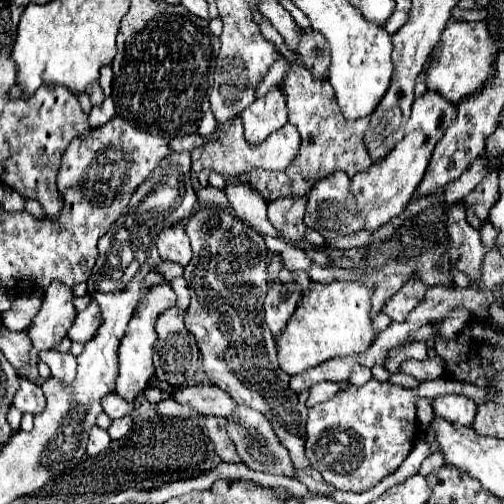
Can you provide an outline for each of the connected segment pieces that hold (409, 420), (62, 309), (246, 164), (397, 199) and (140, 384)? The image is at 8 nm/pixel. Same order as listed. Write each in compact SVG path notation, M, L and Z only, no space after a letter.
M441 376L435 380L425 380L416 390L402 388L402 386L396 386L396 384L390 384L390 382L378 382L378 380L372 378L364 386L346 386L328 402L312 406L308 410L308 422L306 422L306 458L308 458L308 462L312 464L312 468L316 468L322 474L324 482L332 484L338 490L364 492L364 490L372 488L382 478L396 472L396 468L410 454L410 450L414 446L414 438L418 434L416 400L420 396L435 394L436 397L444 394L462 394L473 399L477 405L485 402L487 398L485 389L444 378L444 376Z
M60 280L52 282L44 292L44 302L34 318L34 326L28 330L32 340L32 366L38 362L38 352L56 348L66 336L76 318L74 292Z
M236 116L236 118L230 118L228 122L224 122L216 128L216 138L212 138L210 142L204 144L202 156L192 164L192 172L198 174L204 168L208 168L208 170L214 170L220 174L240 176L240 174L252 170L254 166L266 168L266 170L286 170L294 162L298 150L300 150L300 134L292 124L286 124L284 130L270 134L270 138L264 140L260 146L252 146L244 138L244 128L242 128L240 116Z
M432 90L424 92L424 96L414 100L412 104L412 116L408 120L404 138L396 142L396 146L384 158L376 160L368 170L352 178L350 192L354 196L356 208L360 210L360 216L364 218L366 232L374 234L380 226L388 224L392 218L400 216L408 208L420 180L424 178L432 150L436 142L444 136L454 116L456 116L456 106L452 102L444 100L440 94Z
M160 284L160 286L152 286L146 296L142 298L140 306L136 308L136 314L132 316L130 324L128 324L128 330L120 342L120 348L118 348L118 358L120 358L120 376L116 380L116 394L120 398L124 398L126 402L136 402L140 398L140 394L148 388L150 384L150 378L154 376L154 342L158 340L158 334L154 330L156 326L156 320L160 316L162 310L170 308L172 304L176 302L176 294L172 292L170 284Z

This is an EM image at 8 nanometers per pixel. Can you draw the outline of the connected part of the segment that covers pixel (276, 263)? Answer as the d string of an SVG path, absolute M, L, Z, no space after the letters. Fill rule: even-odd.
M274 252L270 256L270 264L268 264L268 280L270 282L278 282L280 270L282 270L282 256L278 252Z

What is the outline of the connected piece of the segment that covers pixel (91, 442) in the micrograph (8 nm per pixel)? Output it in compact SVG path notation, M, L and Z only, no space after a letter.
M92 426L90 436L88 436L88 456L96 456L96 454L104 452L108 448L108 444L110 444L108 432L98 426Z

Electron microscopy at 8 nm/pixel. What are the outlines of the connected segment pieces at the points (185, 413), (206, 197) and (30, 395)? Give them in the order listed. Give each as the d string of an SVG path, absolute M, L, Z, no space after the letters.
M172 397L161 401L156 407L156 412L158 416L166 417L192 418L198 416L197 412L192 408L179 404Z
M206 186L198 192L198 198L202 202L208 202L208 204L216 204L220 208L230 208L230 202L228 202L228 196L224 190L220 188L212 188L212 186Z
M22 378L20 382L20 388L14 396L14 406L22 412L30 412L30 414L38 414L44 410L46 406L46 400L44 400L44 394L40 390L38 384Z

